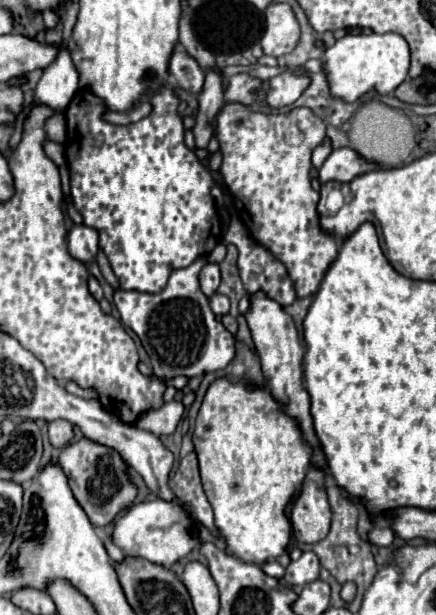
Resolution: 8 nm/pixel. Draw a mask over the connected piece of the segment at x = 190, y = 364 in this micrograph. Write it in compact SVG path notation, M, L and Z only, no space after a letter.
M198 258L190 266L174 270L168 286L158 294L142 294L136 290L114 292L114 304L122 322L138 334L144 350L150 356L154 374L158 376L202 376L206 372L226 368L226 364L234 358L234 336L216 320L208 306L208 298L200 292L198 274L204 264L206 258Z

